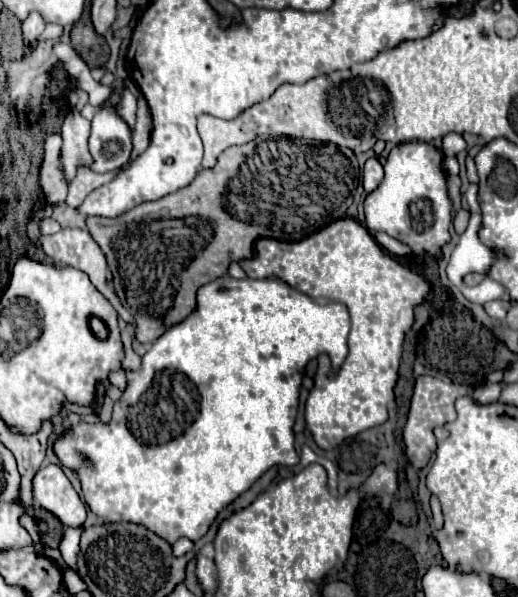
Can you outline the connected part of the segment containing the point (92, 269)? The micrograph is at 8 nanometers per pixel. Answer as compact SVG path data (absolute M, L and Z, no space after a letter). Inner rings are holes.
M62 228L58 234L54 236L40 236L40 246L42 250L46 252L46 256L50 256L56 264L62 264L62 266L72 266L76 270L82 270L90 276L92 284L96 286L96 290L100 290L100 294L114 306L114 310L118 312L118 316L126 322L132 324L132 314L120 304L120 300L116 298L114 290L108 286L108 266L106 266L106 258L100 250L100 246L94 242L94 238L90 236L88 230L80 230L80 228Z

